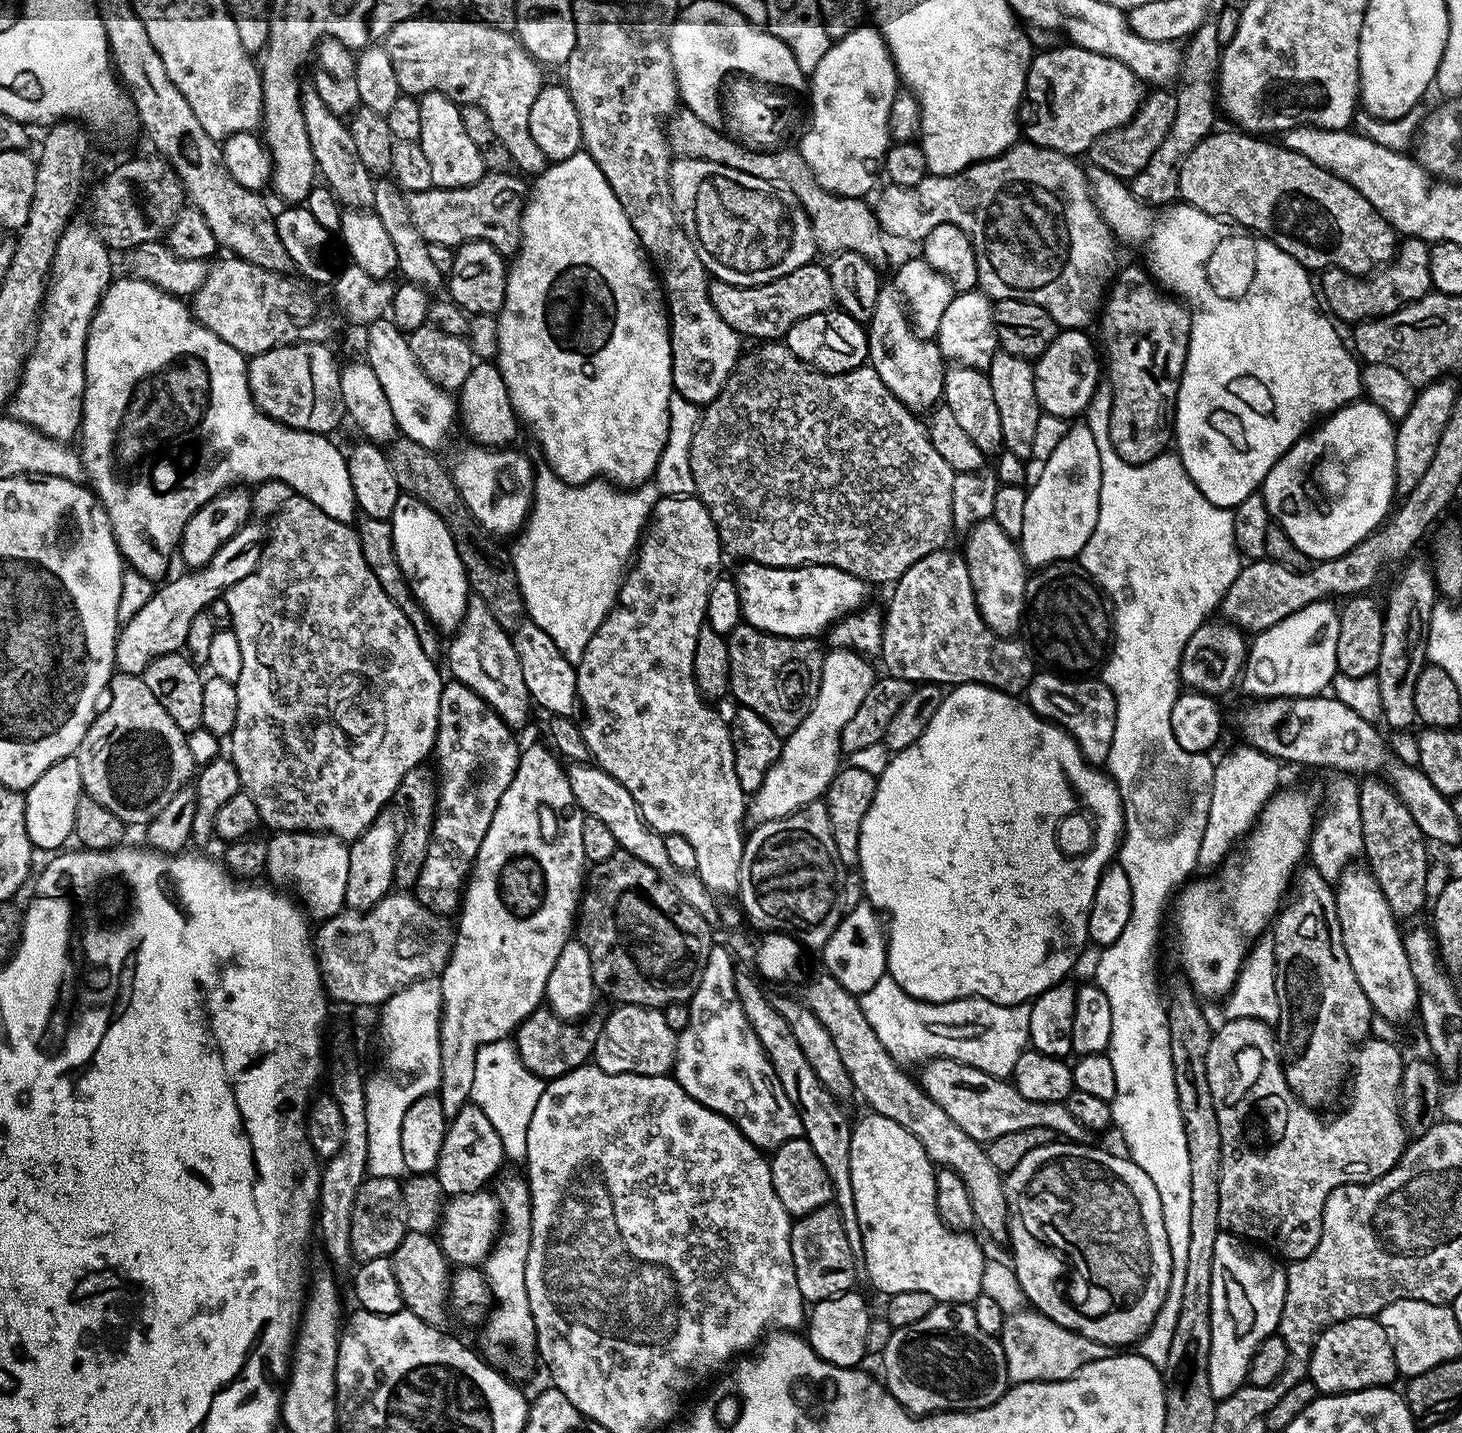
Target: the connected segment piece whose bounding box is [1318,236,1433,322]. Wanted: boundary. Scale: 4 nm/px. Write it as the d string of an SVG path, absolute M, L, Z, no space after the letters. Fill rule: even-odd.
M1418 236L1407 237L1399 245L1391 261L1383 265L1371 278L1351 276L1349 272L1344 272L1340 268L1328 268L1321 275L1325 276L1318 280L1318 288L1326 308L1328 303L1327 311L1337 321L1363 322L1376 320L1379 316L1389 316L1415 300L1423 300L1429 292L1433 291L1428 257L1429 247L1429 241L1422 240Z

